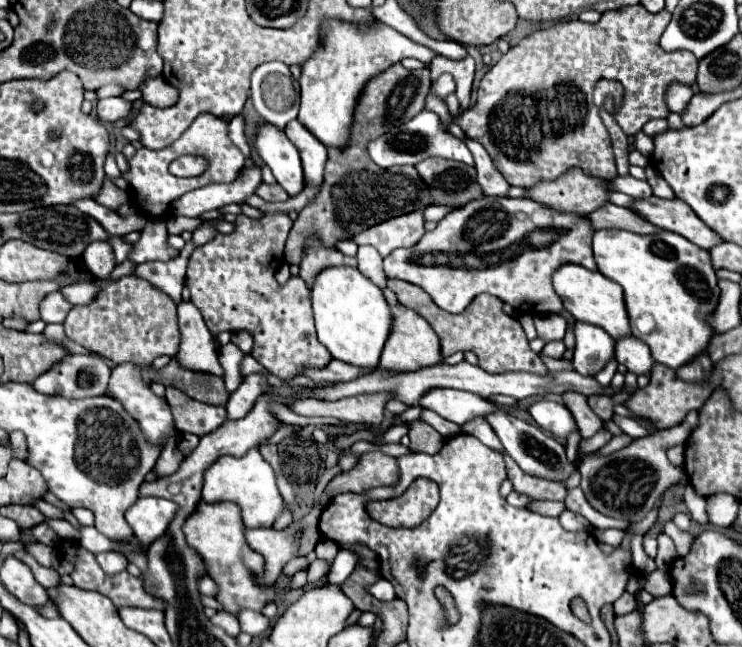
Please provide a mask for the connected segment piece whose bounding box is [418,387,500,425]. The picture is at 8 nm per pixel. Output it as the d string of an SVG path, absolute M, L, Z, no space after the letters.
M436 387L436 391L428 391L428 395L424 395L424 399L420 399L418 405L438 413L440 417L456 425L464 425L480 415L488 415L490 411L500 409L496 404L488 403L482 397L472 395L468 391L440 389L440 387Z

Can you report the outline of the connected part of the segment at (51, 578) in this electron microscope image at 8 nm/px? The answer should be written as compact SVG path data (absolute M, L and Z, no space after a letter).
M20 549L20 551L16 551L14 553L14 557L16 559L20 559L22 563L26 563L30 569L32 569L32 575L34 575L34 579L42 585L42 587L52 587L52 585L56 585L58 581L60 581L60 575L54 571L54 569L50 569L50 567L42 567L28 551L24 551L24 549Z

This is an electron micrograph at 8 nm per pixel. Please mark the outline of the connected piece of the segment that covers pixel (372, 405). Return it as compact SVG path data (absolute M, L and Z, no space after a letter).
M356 395L344 397L340 401L294 401L290 409L296 415L304 417L336 417L350 423L362 425L380 425L384 419L384 405L390 401L392 395Z

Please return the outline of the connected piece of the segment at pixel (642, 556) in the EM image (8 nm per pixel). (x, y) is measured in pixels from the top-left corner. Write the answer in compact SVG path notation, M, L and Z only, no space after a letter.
M632 535L632 558L634 566L641 571L640 573L648 575L656 569L654 559L648 557L643 549L643 537L641 535Z

